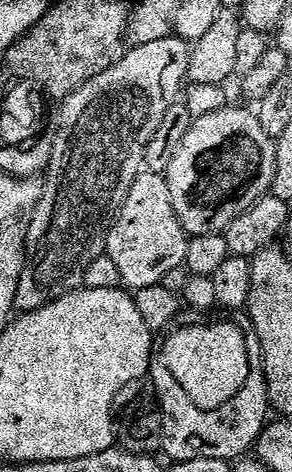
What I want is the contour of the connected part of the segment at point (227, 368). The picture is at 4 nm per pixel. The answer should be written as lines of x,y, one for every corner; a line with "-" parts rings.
240,318
219,320
216,324
187,324
184,328
174,328
162,337
163,345
160,348
158,345
153,356
154,363
158,365
165,362
164,370
175,378
179,391
183,392
188,403
202,411
223,405
249,380
249,370
253,370
247,368
247,346
249,334
253,330
250,323

